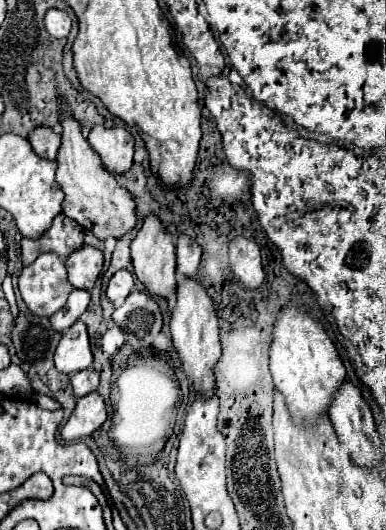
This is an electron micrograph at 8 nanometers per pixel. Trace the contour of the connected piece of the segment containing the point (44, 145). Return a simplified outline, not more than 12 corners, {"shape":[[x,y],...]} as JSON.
{"shape":[[37,125],[27,141],[37,155],[55,159],[61,135]]}

